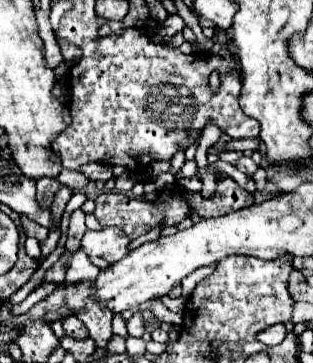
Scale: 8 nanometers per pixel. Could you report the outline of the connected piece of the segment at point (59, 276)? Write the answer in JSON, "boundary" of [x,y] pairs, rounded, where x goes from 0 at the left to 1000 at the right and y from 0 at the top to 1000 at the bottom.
{"boundary":[[[198,719],[173,725],[173,736],[166,736],[166,741],[147,752],[141,774],[173,774],[173,780],[192,780],[192,774],[204,774],[204,741],[211,741],[211,730],[204,730]]]}

